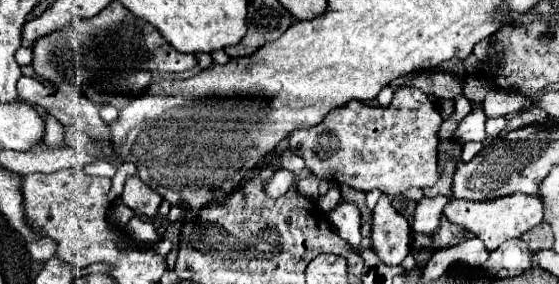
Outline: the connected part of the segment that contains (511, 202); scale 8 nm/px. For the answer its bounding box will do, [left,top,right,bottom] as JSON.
[444,193,542,251]

